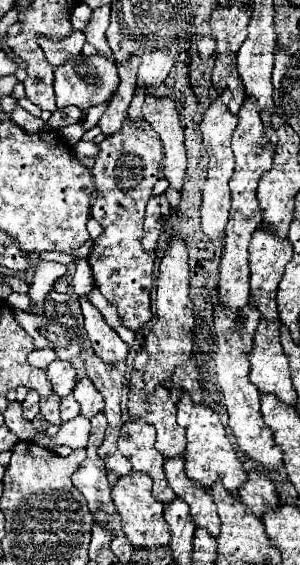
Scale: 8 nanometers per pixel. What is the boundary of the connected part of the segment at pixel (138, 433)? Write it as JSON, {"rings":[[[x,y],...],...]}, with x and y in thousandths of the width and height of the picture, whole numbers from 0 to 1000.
{"rings":[[[427,745],[393,777],[407,805],[440,819],[447,834],[487,837],[513,851],[513,880],[533,890],[573,890],[580,869],[560,862],[547,844],[547,809],[520,798],[520,759],[480,745]]]}

